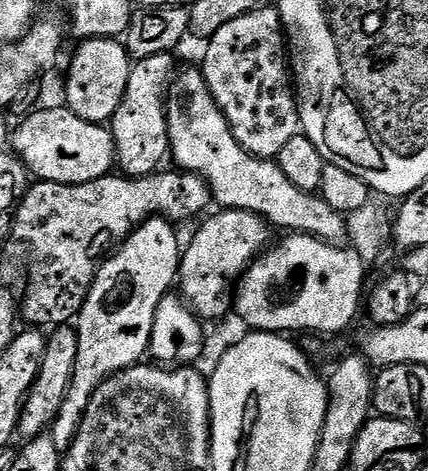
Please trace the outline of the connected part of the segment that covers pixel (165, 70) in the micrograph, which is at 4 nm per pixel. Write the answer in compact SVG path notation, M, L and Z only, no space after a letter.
M166 54L135 60L126 85L126 93L110 120L119 170L133 179L157 174L161 166L159 163L163 159L167 160L170 155L166 100L178 71L178 66L176 67L172 58L171 54Z

